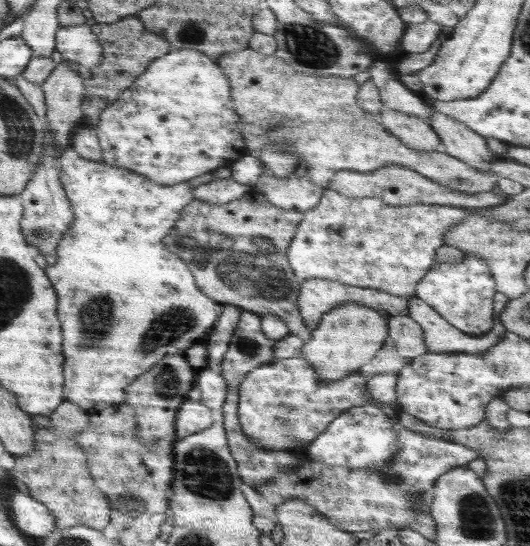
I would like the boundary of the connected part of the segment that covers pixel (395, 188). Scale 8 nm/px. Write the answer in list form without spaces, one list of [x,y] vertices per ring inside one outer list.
[[[390,164],[390,166],[380,167],[374,171],[359,172],[350,170],[338,170],[332,176],[327,189],[332,189],[348,199],[358,198],[378,198],[384,203],[392,206],[408,206],[416,204],[446,206],[446,207],[468,207],[468,209],[488,209],[504,203],[508,199],[508,194],[496,194],[493,192],[482,192],[479,194],[465,194],[454,191],[449,187],[440,185],[425,175],[422,175],[406,166]]]

